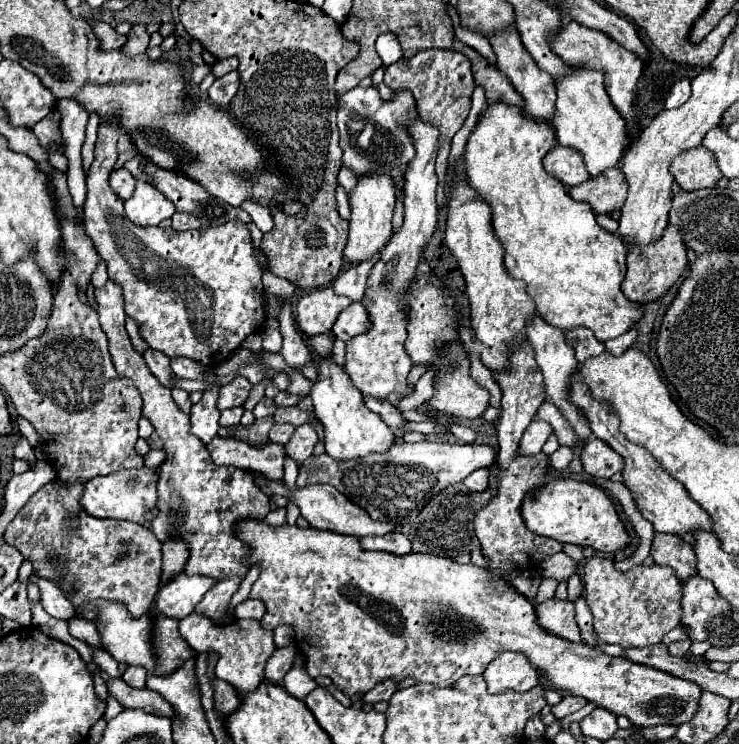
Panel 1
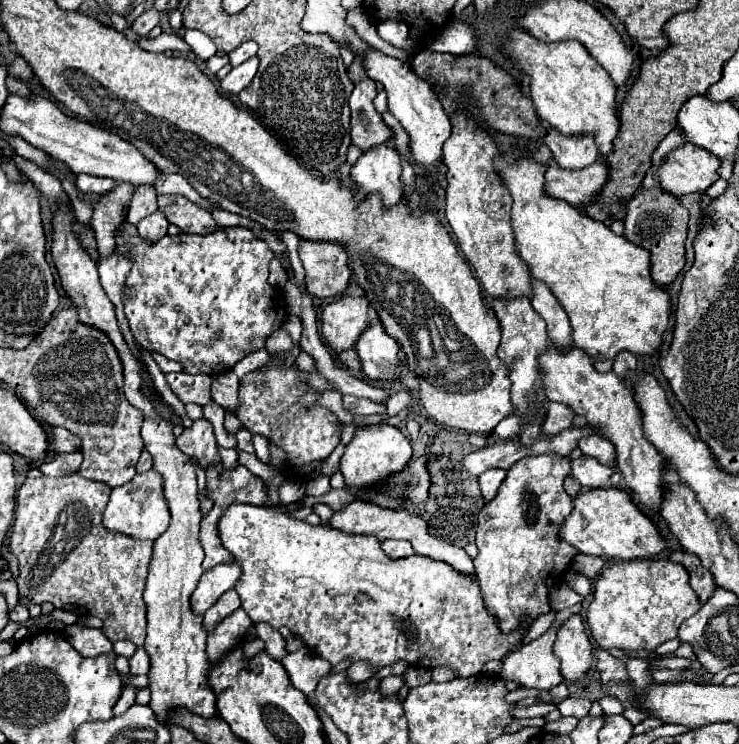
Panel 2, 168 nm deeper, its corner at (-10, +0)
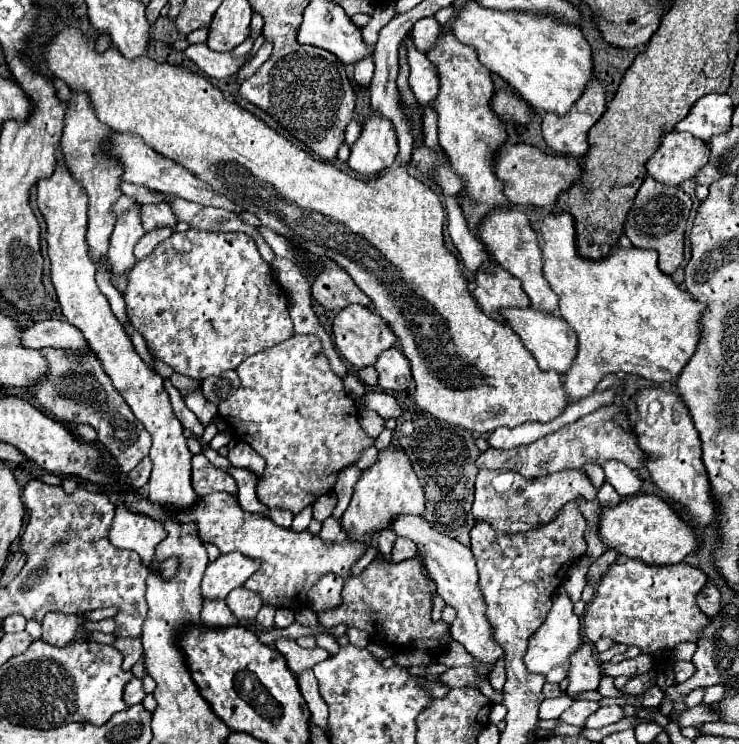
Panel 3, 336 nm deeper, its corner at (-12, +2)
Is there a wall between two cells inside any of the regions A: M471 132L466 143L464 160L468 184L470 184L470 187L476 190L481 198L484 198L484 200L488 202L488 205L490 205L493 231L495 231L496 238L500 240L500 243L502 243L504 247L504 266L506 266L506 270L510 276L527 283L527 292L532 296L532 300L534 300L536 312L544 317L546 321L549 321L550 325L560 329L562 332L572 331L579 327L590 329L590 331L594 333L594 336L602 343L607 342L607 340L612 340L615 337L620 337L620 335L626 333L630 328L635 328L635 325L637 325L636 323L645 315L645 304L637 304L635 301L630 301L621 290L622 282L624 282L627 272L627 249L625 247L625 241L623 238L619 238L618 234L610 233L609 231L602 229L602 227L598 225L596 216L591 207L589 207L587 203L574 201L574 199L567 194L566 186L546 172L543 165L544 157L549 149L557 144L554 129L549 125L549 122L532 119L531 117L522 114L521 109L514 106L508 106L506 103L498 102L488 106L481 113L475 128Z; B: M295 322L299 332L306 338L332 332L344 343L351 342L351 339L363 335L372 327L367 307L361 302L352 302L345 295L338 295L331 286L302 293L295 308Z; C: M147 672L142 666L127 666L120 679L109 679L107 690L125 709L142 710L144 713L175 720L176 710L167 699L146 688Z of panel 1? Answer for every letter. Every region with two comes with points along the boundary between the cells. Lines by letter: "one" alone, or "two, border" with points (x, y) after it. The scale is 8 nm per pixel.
A: one
B: two, border (353, 302), (338, 316), (332, 325), (331, 331)
C: two, border (120, 678), (131, 686), (145, 688)

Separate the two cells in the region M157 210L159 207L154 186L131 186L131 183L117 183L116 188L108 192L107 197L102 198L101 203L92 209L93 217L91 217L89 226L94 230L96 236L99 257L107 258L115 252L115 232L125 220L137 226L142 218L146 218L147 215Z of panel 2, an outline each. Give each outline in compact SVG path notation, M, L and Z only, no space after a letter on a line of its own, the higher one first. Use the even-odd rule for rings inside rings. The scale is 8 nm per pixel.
M117 183L116 188L92 209L89 226L94 230L100 258L107 258L115 252L115 232L127 217L132 193L131 183Z
M133 186L125 220L137 226L142 218L146 218L147 215L157 210L159 210L159 207L154 186Z

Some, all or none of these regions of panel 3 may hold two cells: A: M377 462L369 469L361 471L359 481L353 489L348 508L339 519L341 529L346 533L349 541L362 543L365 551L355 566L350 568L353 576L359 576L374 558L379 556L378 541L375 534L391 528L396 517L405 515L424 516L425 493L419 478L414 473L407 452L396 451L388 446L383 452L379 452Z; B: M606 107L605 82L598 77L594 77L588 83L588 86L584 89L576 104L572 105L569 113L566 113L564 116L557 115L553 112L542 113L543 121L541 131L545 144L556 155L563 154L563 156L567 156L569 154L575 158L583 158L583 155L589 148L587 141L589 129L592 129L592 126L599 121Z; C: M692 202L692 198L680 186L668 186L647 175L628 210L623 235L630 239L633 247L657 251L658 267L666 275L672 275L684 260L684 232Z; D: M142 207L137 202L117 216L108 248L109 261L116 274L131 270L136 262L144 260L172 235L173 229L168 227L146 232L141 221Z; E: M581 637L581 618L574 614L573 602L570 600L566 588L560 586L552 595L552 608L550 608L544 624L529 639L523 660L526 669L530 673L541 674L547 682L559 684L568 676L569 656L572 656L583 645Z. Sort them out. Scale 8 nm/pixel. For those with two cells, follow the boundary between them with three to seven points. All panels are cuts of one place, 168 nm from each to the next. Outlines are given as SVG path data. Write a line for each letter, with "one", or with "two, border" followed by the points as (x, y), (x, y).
A: one
B: one
C: one
D: two, border (146, 233), (133, 247), (133, 256), (136, 261)
E: one

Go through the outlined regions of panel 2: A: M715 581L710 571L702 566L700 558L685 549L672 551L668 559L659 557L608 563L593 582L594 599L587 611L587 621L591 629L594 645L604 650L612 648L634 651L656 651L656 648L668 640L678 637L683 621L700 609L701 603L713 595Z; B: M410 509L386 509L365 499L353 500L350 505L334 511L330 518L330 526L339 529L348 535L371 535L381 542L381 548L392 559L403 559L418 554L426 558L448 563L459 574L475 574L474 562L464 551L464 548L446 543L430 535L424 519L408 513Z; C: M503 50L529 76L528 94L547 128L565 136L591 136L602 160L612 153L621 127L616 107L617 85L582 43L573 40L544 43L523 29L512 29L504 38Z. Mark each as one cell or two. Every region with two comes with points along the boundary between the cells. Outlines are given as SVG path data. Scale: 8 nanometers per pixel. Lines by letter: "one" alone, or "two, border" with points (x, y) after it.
A: two, border (668, 559), (681, 564), (685, 568), (688, 574), (689, 585), (697, 595), (700, 603)
B: two, border (380, 541), (388, 538), (406, 539), (415, 553)
C: one

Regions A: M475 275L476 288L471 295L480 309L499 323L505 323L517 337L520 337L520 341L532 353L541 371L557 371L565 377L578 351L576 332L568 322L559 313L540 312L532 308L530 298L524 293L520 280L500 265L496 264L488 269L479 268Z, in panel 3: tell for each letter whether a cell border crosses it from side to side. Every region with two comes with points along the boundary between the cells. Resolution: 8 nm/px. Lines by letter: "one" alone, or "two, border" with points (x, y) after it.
A: two, border (530, 306), (501, 308), (498, 312), (505, 322)

